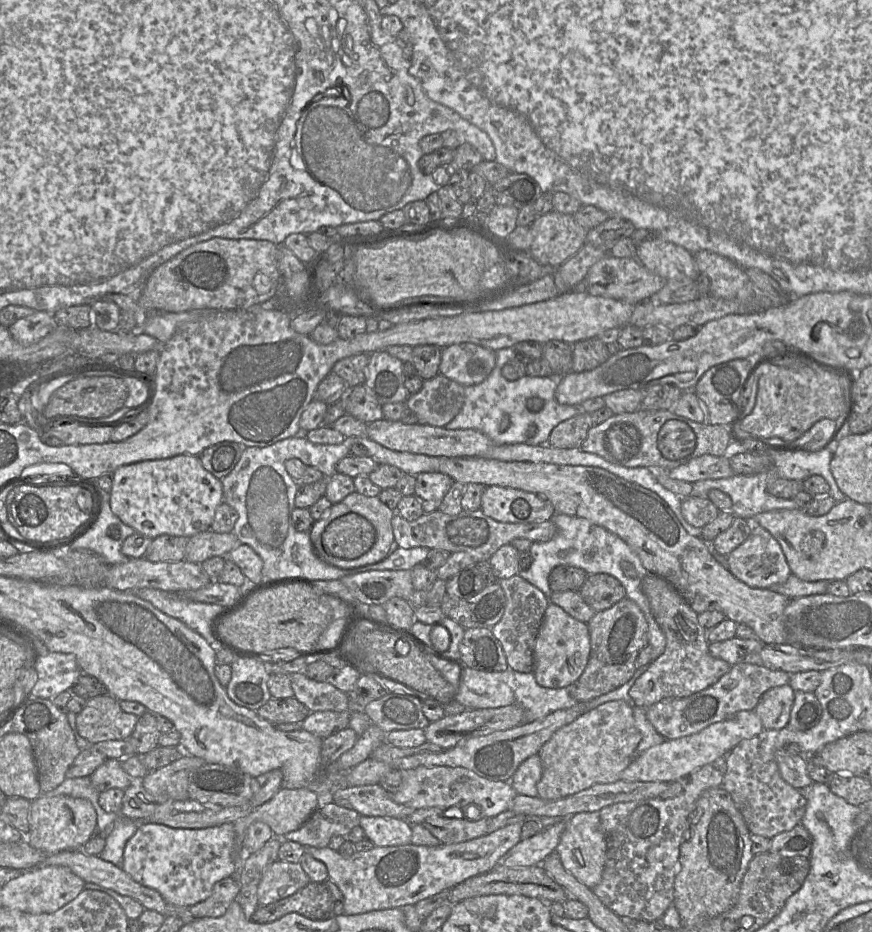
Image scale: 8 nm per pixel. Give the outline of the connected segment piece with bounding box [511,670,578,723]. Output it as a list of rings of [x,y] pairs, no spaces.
[[[511,670],[512,687],[516,704],[525,712],[525,723],[542,719],[561,709],[575,706],[568,688],[544,688],[536,682],[533,672],[520,673]]]

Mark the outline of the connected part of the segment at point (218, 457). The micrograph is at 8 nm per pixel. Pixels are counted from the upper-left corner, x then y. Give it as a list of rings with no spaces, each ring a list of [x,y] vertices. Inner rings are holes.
[[[223,441],[204,449],[198,456],[202,466],[217,479],[223,479],[235,468],[247,446]]]

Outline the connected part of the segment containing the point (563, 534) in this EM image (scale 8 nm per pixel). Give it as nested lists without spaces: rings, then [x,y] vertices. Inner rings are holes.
[[[555,514],[551,521],[557,528],[555,536],[549,541],[533,542],[531,544],[528,553],[532,557],[532,564],[527,570],[520,570],[518,576],[541,590],[548,600],[553,593],[549,587],[548,576],[552,569],[557,566],[581,568],[588,575],[603,573],[615,577],[625,588],[626,597],[637,604],[646,619],[648,643],[653,648],[653,660],[656,660],[665,651],[666,638],[655,621],[649,602],[641,590],[642,579],[648,571],[643,567],[639,557],[620,537],[584,518]],[[623,561],[629,562],[634,566],[636,570],[634,577],[627,577],[624,574],[621,568]]]

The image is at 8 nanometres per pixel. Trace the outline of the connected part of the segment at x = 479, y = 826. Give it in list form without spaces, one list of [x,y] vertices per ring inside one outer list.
[[[420,808],[407,819],[411,825],[421,825],[435,836],[441,844],[457,844],[487,834],[488,820],[475,822],[464,819],[446,818],[440,808]]]

